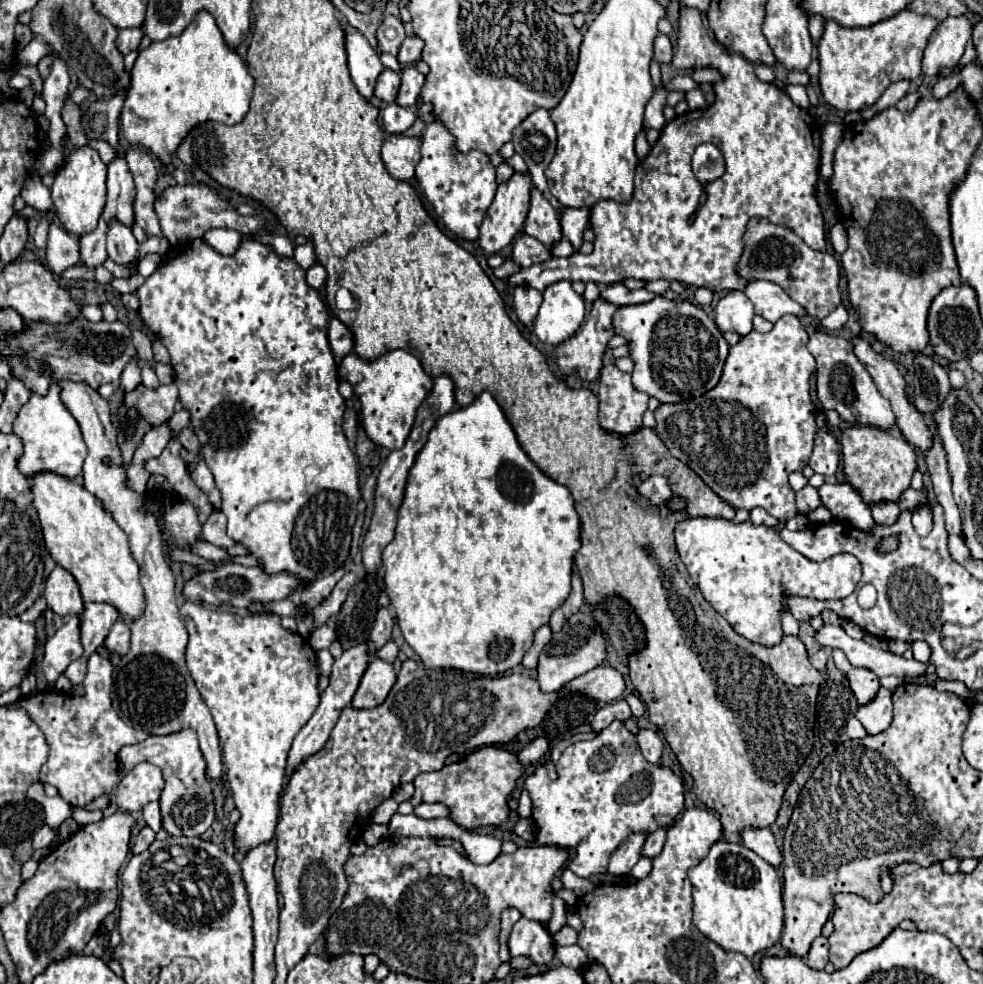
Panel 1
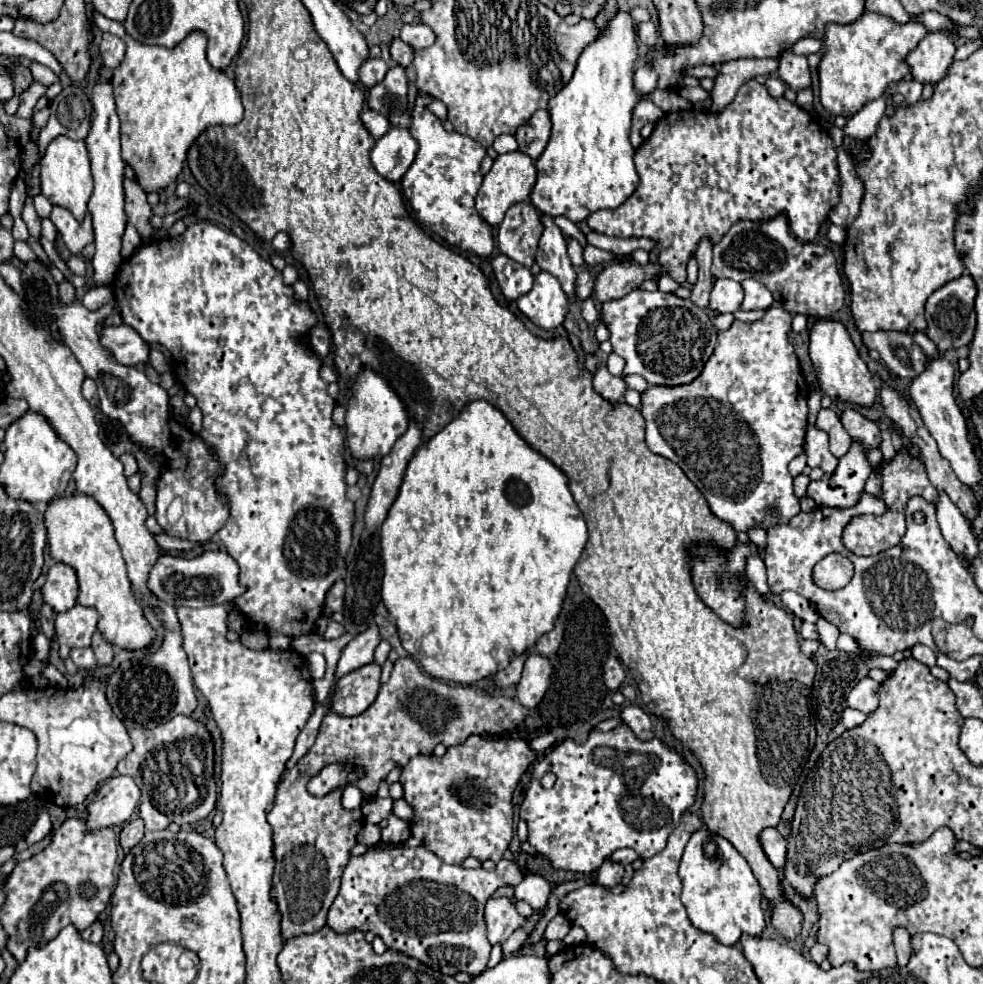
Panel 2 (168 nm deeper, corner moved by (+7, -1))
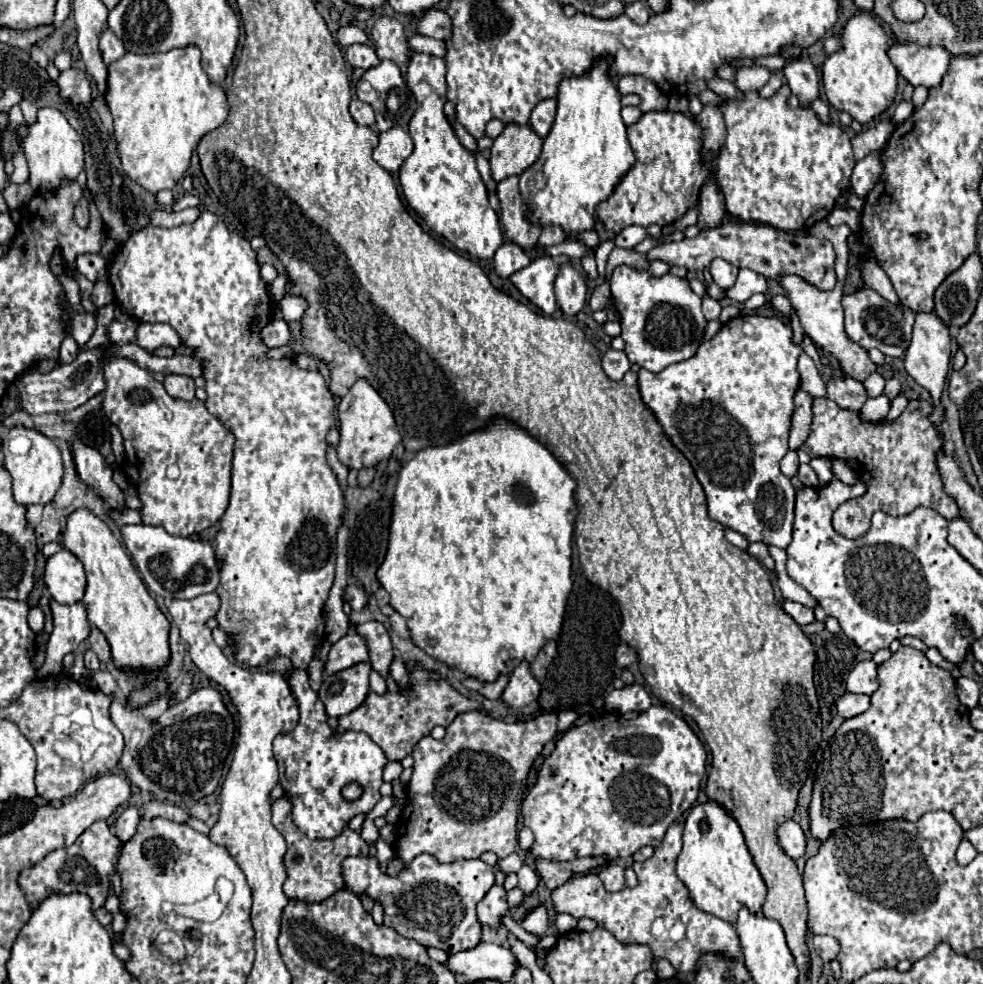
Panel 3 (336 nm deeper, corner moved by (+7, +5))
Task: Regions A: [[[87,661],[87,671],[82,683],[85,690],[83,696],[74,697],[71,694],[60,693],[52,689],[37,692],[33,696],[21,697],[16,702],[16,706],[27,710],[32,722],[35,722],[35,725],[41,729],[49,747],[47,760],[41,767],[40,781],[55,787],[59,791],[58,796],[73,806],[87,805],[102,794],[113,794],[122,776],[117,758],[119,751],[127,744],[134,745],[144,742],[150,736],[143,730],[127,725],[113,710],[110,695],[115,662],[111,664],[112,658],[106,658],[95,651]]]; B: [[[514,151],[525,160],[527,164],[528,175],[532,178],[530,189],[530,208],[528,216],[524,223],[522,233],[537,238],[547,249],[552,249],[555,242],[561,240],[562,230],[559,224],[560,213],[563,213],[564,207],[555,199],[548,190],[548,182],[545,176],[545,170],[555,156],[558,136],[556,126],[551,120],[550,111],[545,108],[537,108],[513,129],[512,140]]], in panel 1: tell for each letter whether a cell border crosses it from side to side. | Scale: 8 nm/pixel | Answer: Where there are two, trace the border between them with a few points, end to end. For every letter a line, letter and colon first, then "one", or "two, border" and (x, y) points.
A: one
B: two, border (532, 185), (546, 197), (559, 213)

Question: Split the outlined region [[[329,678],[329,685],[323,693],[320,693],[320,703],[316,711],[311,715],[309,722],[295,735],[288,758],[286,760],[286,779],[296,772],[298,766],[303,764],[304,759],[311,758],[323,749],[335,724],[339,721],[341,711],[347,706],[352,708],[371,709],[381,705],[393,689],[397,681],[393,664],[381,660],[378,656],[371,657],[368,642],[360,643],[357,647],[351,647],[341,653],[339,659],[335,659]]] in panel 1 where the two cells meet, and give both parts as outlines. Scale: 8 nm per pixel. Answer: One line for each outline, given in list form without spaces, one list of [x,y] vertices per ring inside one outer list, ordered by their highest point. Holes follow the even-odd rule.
[[[368,642],[360,643],[357,647],[344,650],[341,653],[341,657],[335,659],[331,676],[328,676],[329,685],[327,685],[327,689],[323,693],[320,693],[319,706],[317,706],[315,713],[311,715],[309,722],[295,735],[291,749],[288,751],[285,770],[286,779],[296,772],[298,766],[303,764],[304,759],[311,758],[311,755],[317,754],[327,744],[329,736],[331,736],[331,731],[339,721],[341,711],[347,706],[352,705],[353,695],[357,692],[361,678],[363,678],[363,674],[365,674],[367,667],[369,667],[371,660],[372,657],[369,654]]]
[[[372,657],[353,695],[352,708],[371,709],[381,705],[393,689],[397,676],[392,663]]]

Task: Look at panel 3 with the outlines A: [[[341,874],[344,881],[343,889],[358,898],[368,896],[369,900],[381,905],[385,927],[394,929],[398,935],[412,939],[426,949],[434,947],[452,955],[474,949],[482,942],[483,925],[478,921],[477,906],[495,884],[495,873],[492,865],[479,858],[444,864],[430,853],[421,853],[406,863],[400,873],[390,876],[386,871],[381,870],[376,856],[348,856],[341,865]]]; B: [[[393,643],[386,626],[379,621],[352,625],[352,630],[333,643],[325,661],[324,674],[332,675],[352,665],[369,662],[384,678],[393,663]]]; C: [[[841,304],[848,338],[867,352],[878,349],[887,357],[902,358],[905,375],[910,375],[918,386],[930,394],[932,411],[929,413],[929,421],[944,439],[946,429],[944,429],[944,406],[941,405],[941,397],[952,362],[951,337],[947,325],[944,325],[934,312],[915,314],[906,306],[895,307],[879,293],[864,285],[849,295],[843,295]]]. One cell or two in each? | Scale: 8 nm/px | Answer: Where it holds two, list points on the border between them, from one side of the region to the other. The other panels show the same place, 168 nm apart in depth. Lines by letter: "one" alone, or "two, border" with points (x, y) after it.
A: one
B: two, border (351, 630), (357, 632), (365, 640), (369, 661)
C: two, border (915, 314), (911, 340), (905, 350), (904, 358)

